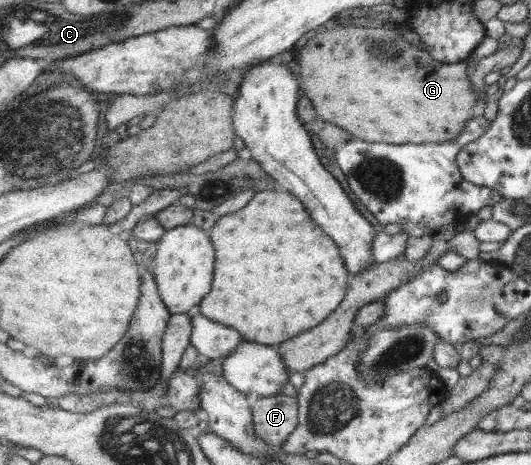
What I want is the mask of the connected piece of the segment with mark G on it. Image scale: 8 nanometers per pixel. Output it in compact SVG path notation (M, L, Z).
M375 19L355 22L357 24L345 24L319 32L301 50L298 62L300 86L314 104L318 116L347 129L353 136L371 142L421 144L457 139L475 117L473 108L483 97L483 94L472 91L472 82L468 79L469 61L440 63L427 50L418 50L403 35L383 27Z

